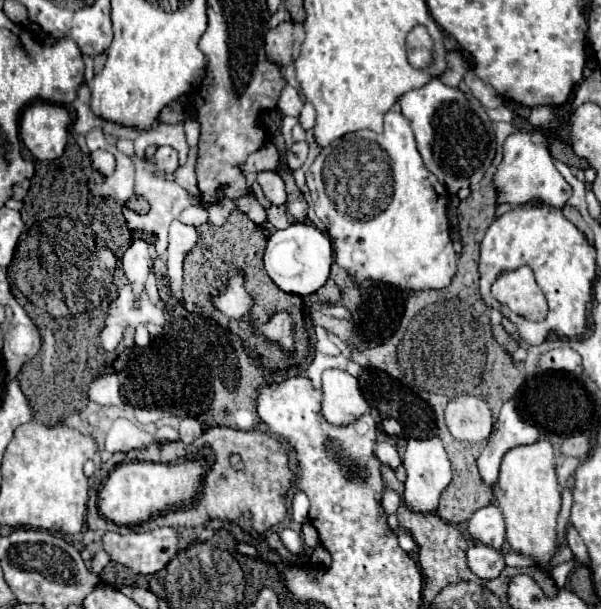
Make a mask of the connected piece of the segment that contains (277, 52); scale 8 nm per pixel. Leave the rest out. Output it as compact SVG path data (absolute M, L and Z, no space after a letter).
M286 20L278 28L268 30L266 34L266 56L270 62L286 68L292 60L292 22Z

